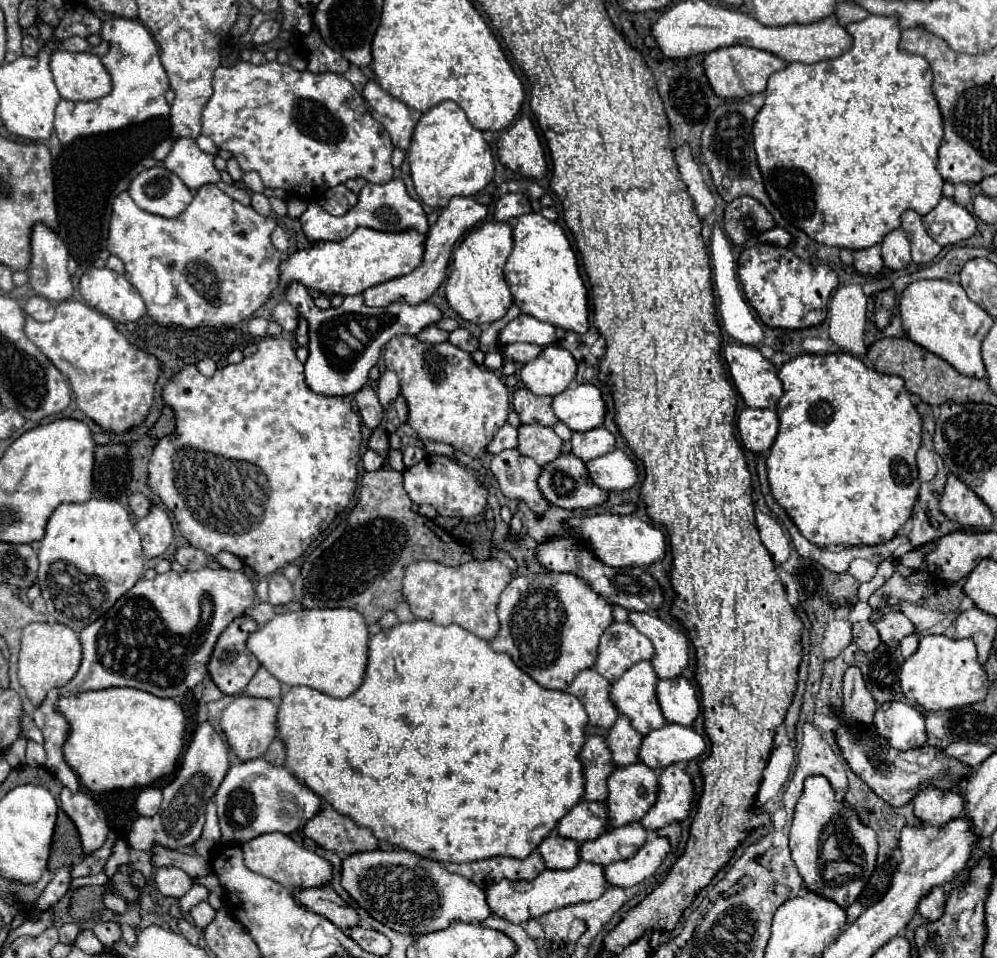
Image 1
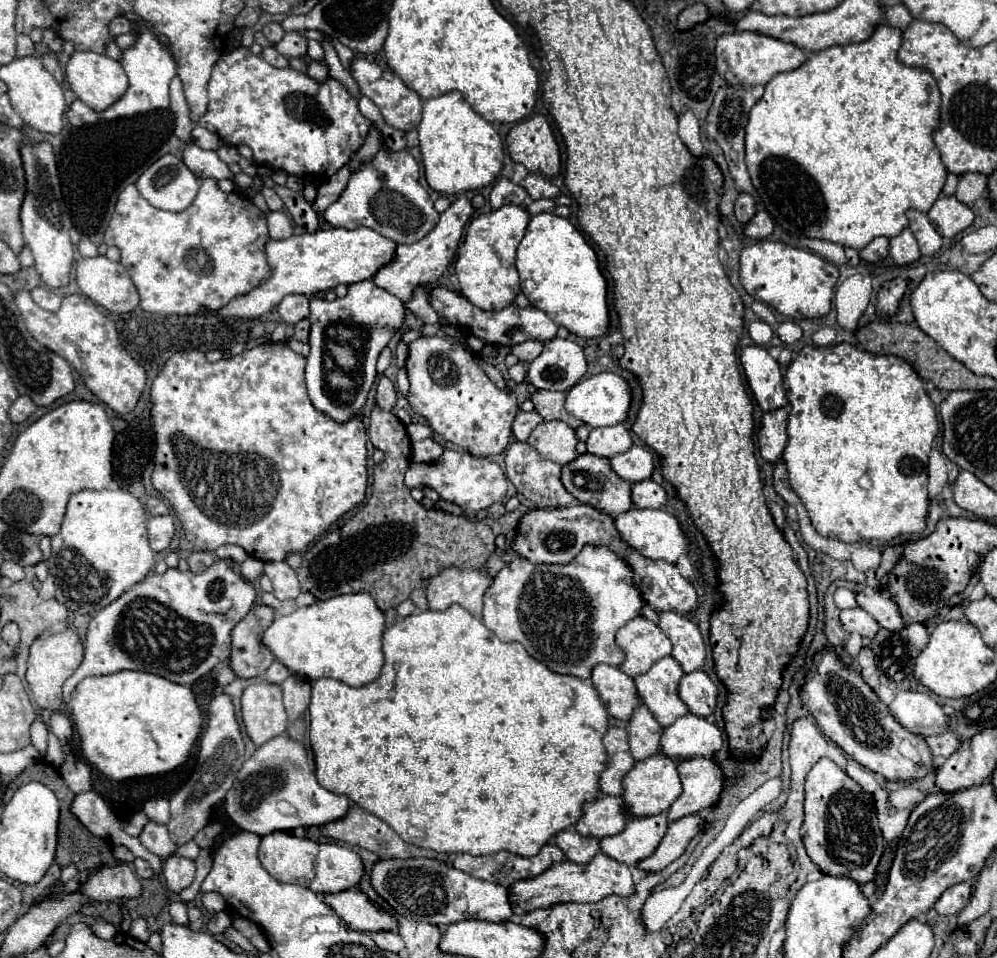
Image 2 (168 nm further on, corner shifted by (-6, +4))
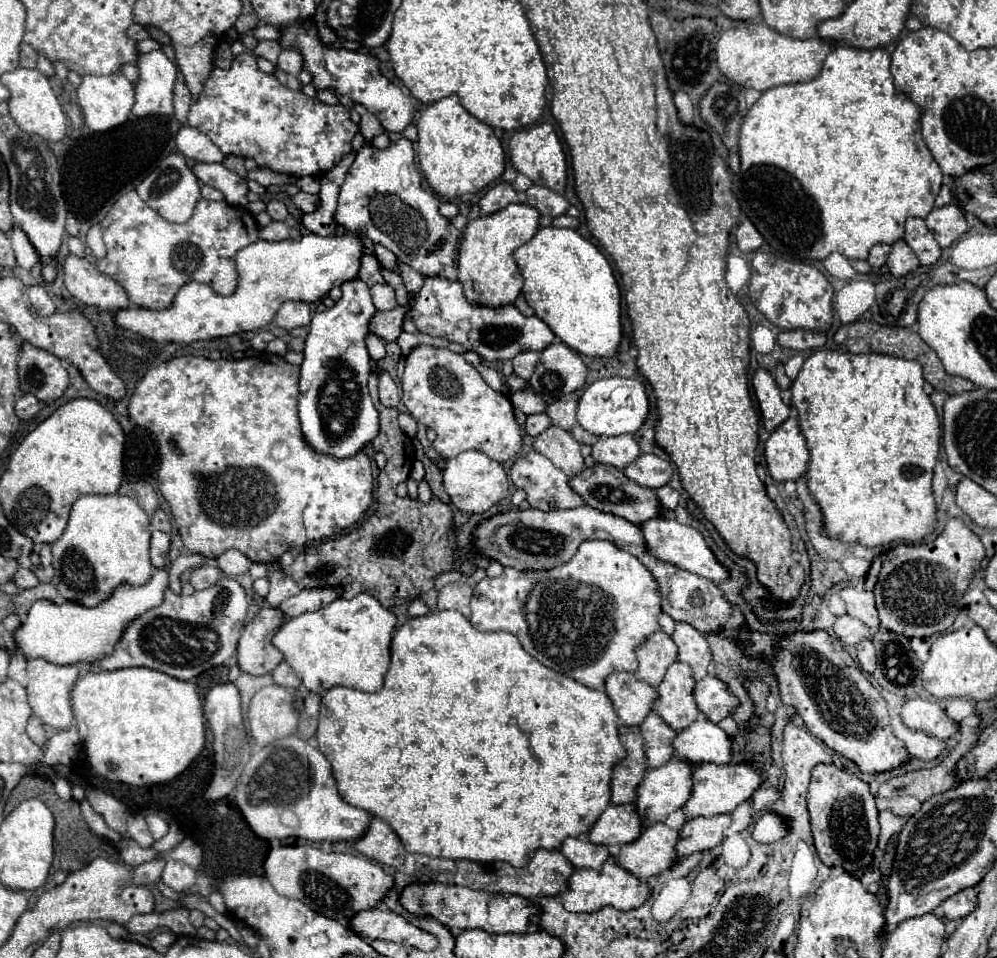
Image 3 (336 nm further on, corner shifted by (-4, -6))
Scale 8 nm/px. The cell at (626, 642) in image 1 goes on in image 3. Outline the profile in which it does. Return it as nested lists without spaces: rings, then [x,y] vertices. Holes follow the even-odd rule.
[[[659,630],[647,636],[643,644],[635,648],[635,654],[639,660],[635,678],[651,686],[657,686],[663,680],[665,670],[677,660],[677,646],[665,632]]]

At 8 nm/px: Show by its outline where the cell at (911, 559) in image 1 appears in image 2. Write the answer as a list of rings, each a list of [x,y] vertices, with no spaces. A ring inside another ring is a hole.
[[[885,548],[883,550],[883,554],[881,554],[881,562],[879,562],[879,568],[875,570],[875,574],[877,574],[877,578],[881,580],[895,564],[897,564],[897,560],[901,558],[901,552],[899,552],[899,548]]]

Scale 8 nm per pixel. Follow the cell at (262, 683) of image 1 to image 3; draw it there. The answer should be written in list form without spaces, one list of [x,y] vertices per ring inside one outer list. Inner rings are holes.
[[[281,662],[275,670],[273,670],[273,682],[277,686],[285,686],[285,688],[299,688],[301,682],[297,678],[297,674],[291,670],[291,666],[287,666],[287,662]]]

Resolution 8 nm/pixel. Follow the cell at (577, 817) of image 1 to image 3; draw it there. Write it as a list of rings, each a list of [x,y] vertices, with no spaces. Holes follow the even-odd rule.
[[[609,804],[607,810],[599,816],[599,820],[591,826],[587,840],[591,844],[603,846],[621,846],[633,842],[641,832],[641,820],[635,812],[635,804],[615,806]]]

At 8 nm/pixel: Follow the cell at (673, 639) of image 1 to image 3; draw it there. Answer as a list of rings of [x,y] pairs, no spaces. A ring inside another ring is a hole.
[[[677,622],[675,632],[671,634],[671,640],[679,648],[679,662],[685,662],[693,670],[693,680],[699,682],[701,678],[707,676],[707,666],[711,662],[711,650],[709,644],[705,642],[705,634],[695,630],[691,624]]]

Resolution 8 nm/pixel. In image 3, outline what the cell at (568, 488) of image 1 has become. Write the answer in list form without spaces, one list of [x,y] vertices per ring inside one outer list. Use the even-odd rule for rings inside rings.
[[[595,464],[591,468],[585,468],[583,472],[575,474],[569,480],[569,488],[573,492],[577,492],[587,506],[613,514],[613,516],[619,516],[619,518],[625,518],[633,524],[641,524],[649,518],[659,516],[659,500],[655,496],[655,490],[643,488],[643,486],[631,482],[627,476],[621,474],[621,470],[617,470],[609,464]]]

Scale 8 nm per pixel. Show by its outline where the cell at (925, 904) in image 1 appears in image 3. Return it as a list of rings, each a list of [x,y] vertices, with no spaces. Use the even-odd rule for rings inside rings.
[[[967,888],[967,890],[957,892],[955,896],[947,898],[941,904],[941,908],[943,908],[947,920],[961,920],[961,918],[965,918],[975,908],[975,888]]]

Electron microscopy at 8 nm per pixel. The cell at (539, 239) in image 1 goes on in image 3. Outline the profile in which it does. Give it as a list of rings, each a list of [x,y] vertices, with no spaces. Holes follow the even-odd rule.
[[[539,228],[537,234],[513,252],[513,258],[519,266],[521,276],[525,278],[522,293],[527,304],[535,310],[535,316],[541,318],[569,348],[585,356],[615,356],[621,340],[621,312],[619,312],[619,286],[611,272],[607,258],[579,232],[571,228]]]

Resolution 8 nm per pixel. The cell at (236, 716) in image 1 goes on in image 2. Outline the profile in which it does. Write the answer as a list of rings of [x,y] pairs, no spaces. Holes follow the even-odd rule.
[[[251,684],[243,692],[241,712],[247,734],[255,746],[261,746],[263,742],[283,734],[287,728],[287,712],[283,708],[279,684]]]

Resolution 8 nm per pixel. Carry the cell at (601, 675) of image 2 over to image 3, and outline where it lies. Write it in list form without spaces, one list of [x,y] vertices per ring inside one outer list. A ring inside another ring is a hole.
[[[629,672],[611,674],[605,680],[605,692],[623,726],[639,726],[651,712],[651,702],[657,698],[657,690],[653,686],[639,682]]]

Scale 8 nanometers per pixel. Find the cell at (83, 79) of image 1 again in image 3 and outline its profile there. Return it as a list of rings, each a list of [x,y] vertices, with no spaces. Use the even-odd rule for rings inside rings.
[[[115,72],[109,76],[87,74],[81,78],[81,84],[77,86],[77,100],[79,100],[79,106],[83,108],[81,112],[85,118],[85,126],[91,132],[105,132],[123,124],[129,118],[131,106],[135,102],[135,92],[133,92],[133,84],[121,72]]]

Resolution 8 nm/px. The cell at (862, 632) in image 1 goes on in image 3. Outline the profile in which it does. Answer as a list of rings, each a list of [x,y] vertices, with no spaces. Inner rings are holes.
[[[847,614],[837,618],[835,634],[841,640],[841,644],[859,644],[861,640],[871,636],[869,628],[861,620],[857,620],[853,616],[847,616]]]

